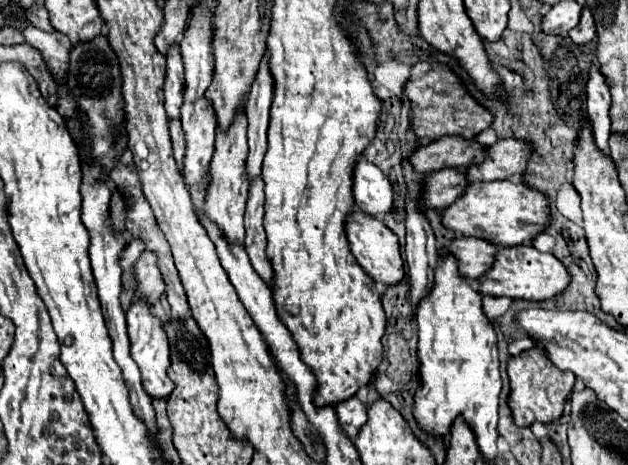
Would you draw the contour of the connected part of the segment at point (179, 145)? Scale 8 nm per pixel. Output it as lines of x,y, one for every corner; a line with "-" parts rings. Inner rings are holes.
178,118
170,120
170,138
172,138
172,146
174,146
174,160
176,160
178,168
182,170
182,158
184,158
186,142
184,142
184,134
182,134
182,126
180,126

